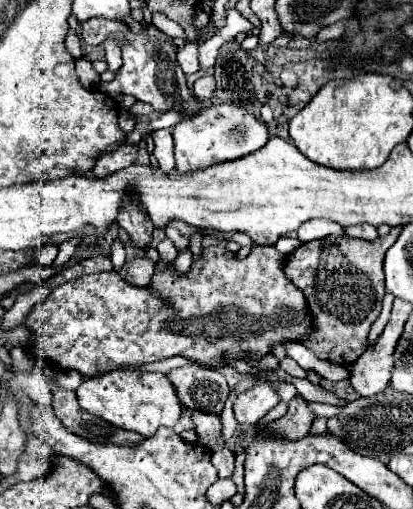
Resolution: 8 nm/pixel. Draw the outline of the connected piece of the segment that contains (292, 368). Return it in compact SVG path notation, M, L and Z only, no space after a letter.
M288 356L279 362L279 366L293 377L306 378L306 371Z

